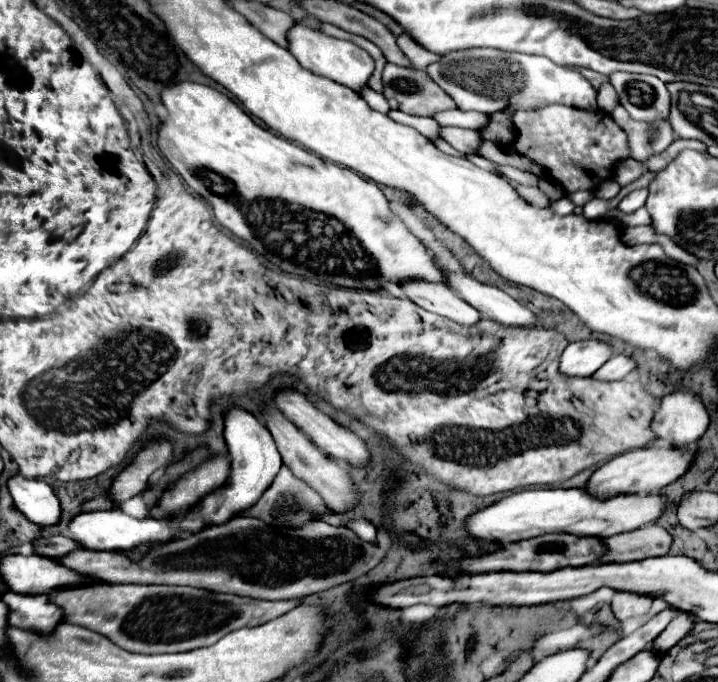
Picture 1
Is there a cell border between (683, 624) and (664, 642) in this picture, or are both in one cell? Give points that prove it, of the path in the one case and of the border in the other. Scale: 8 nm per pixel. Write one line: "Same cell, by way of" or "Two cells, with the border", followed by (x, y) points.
Same cell, by way of (674, 632)

